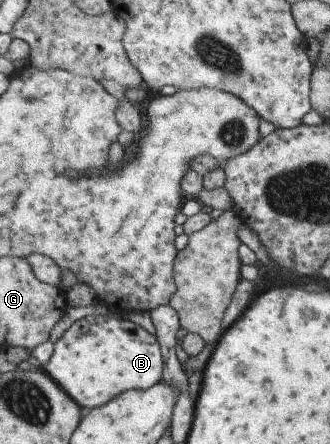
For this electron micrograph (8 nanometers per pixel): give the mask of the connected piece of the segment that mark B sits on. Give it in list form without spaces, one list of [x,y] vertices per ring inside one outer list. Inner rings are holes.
[[[88,315],[74,322],[55,343],[53,353],[43,369],[67,390],[70,397],[73,397],[81,407],[88,407],[91,410],[106,405],[126,390],[145,390],[162,382],[165,358],[161,342],[149,324],[118,317]]]

